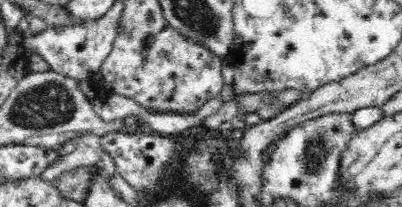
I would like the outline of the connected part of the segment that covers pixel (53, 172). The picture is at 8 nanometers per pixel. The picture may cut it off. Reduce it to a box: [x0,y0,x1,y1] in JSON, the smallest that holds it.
[39,132,102,182]

